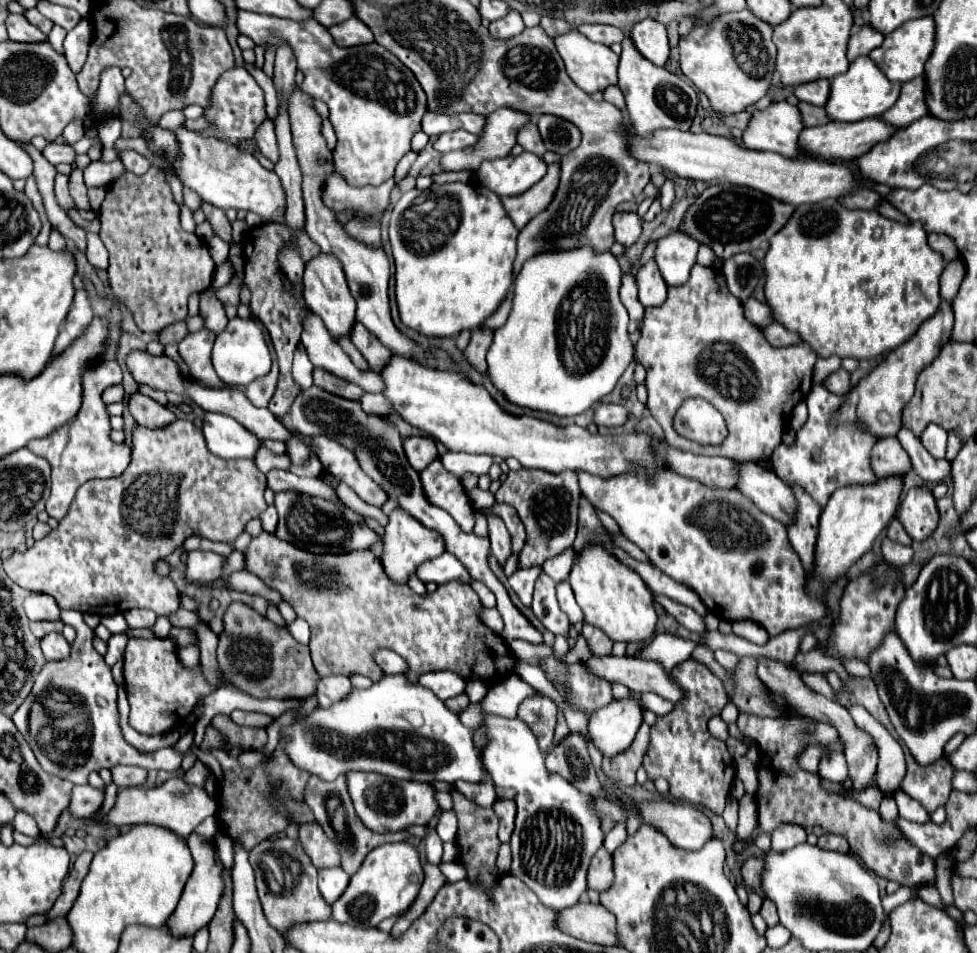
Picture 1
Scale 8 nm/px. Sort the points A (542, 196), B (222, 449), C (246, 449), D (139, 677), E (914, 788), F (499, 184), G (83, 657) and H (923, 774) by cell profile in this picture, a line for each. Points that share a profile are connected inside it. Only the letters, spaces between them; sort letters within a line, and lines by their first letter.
A
B C
D
E H
F
G

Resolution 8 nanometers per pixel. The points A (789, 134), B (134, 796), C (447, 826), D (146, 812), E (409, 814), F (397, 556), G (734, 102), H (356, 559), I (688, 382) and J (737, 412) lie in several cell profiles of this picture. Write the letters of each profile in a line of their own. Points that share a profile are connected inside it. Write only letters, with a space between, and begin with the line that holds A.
A
B D
C
E
F
G
H
I J

